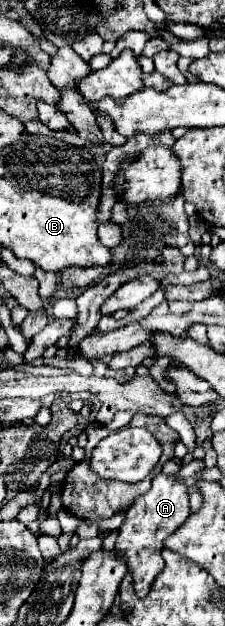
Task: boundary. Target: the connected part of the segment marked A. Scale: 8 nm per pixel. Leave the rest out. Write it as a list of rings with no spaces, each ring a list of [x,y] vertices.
[[[191,460],[191,462],[183,464],[179,468],[179,472],[173,476],[167,476],[163,472],[157,474],[153,478],[151,490],[147,494],[143,494],[141,498],[137,498],[133,502],[133,506],[127,510],[125,522],[123,522],[123,526],[119,530],[119,538],[115,542],[115,550],[119,550],[125,556],[127,566],[133,572],[133,586],[135,586],[135,594],[139,598],[143,598],[149,592],[155,576],[161,574],[161,570],[163,570],[163,558],[161,558],[163,540],[167,536],[171,536],[179,526],[183,526],[187,522],[187,518],[191,516],[189,490],[187,490],[185,478],[199,472],[201,468],[205,468],[203,460]]]

